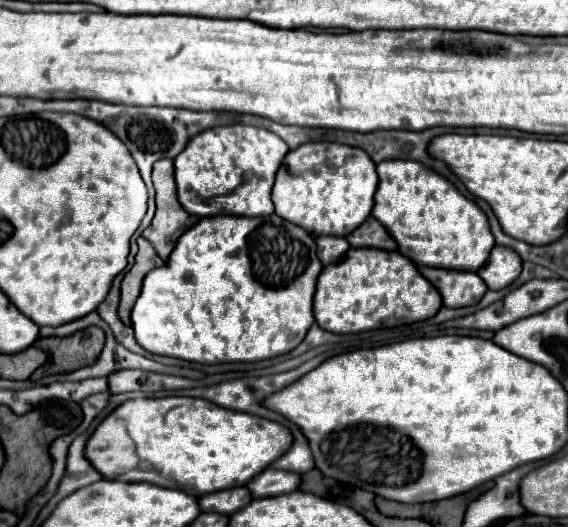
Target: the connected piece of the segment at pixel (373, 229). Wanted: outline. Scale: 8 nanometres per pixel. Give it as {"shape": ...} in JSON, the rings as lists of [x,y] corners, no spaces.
{"shape":[[[368,217],[358,229],[354,229],[354,233],[346,235],[346,241],[350,243],[350,247],[376,247],[386,251],[396,249],[396,241],[386,233],[386,227],[374,217]]]}

